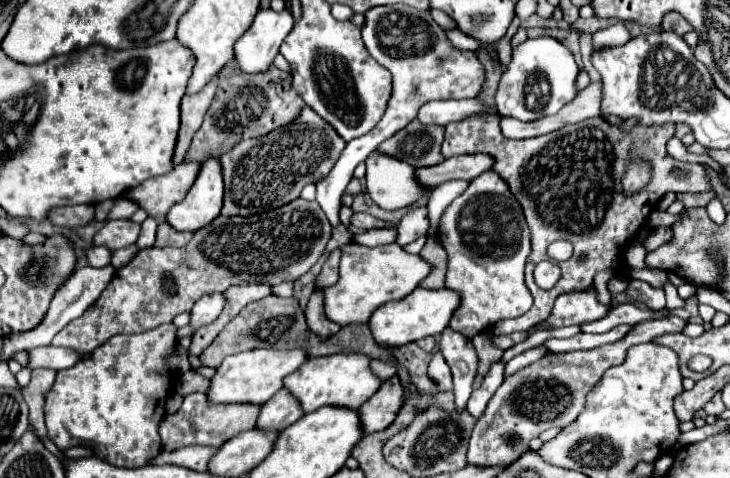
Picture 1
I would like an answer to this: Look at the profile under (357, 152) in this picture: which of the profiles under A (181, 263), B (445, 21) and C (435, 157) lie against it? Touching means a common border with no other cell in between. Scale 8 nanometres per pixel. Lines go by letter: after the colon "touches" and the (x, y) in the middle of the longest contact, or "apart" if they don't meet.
A: touches (324, 212)
B: touches (435, 21)
C: touches (395, 133)

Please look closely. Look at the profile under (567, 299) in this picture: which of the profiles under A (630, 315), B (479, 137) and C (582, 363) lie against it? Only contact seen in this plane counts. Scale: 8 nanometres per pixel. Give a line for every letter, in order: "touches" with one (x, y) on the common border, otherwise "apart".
A: touches (594, 320)
B: touches (564, 293)
C: apart

